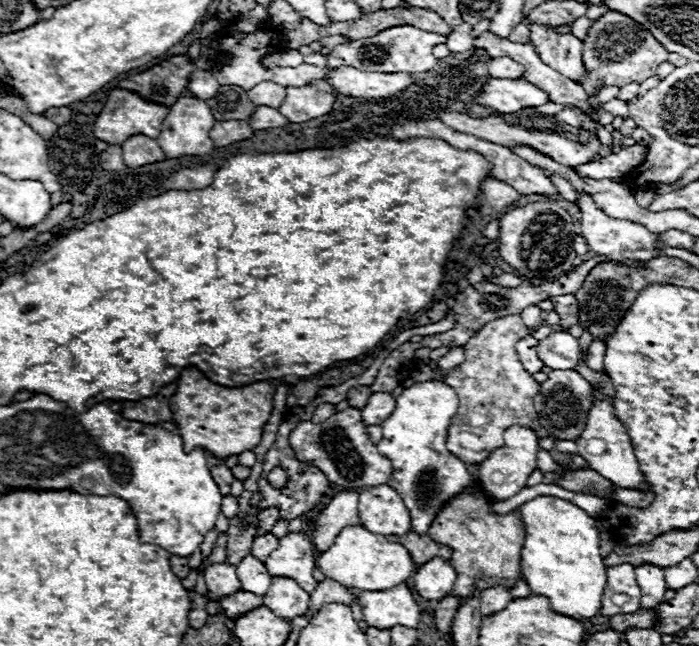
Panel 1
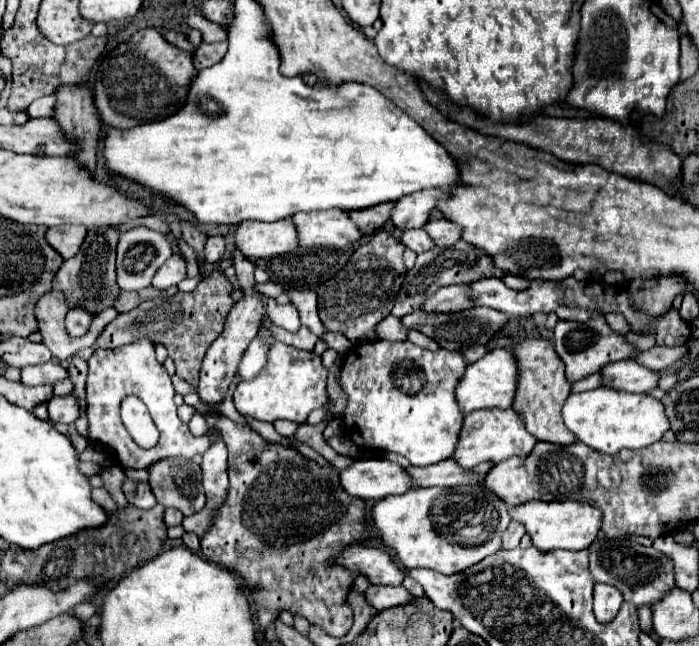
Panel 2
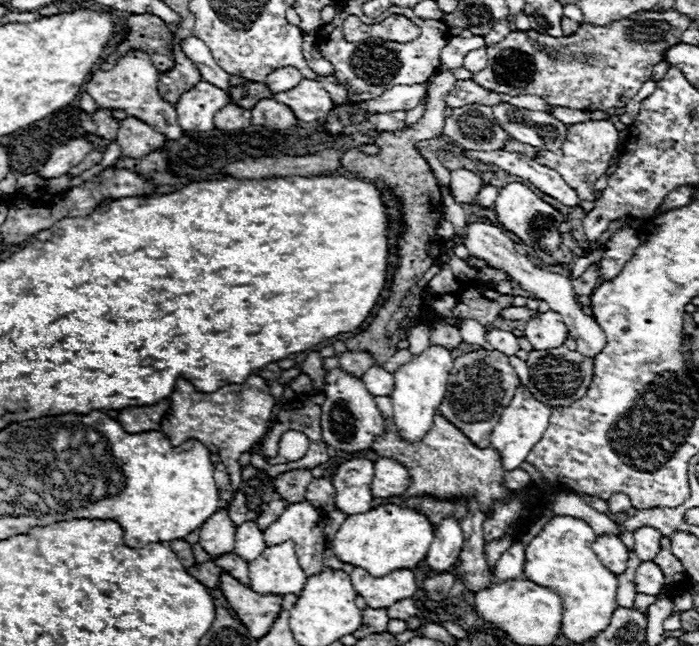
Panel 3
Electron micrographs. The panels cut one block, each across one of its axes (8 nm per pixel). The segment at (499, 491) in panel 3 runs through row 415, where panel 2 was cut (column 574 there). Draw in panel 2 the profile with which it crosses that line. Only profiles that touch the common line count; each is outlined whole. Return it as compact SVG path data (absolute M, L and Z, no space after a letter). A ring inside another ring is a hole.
M530 338L512 346L512 354L518 364L518 382L516 382L512 410L516 410L522 416L526 430L544 442L556 442L556 444L576 442L576 436L564 426L560 416L564 398L570 394L570 382L564 376L562 360L558 360L554 346L544 338Z

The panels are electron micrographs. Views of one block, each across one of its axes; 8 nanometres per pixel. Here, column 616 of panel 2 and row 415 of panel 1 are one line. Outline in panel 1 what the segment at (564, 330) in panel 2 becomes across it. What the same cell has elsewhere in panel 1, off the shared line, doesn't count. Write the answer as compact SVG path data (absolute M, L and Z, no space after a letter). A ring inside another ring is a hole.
M346 408L344 412L336 412L322 424L300 422L290 432L290 448L294 450L296 460L304 460L304 464L312 464L320 468L328 480L342 488L370 488L388 484L392 466L388 458L380 456L376 446L368 440L366 426L362 424L362 416L358 408Z

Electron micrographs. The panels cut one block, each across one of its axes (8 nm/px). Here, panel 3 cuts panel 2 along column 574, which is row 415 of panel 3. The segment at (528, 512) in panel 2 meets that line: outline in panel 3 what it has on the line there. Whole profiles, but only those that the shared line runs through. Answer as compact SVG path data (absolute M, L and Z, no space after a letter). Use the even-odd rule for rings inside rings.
M520 386L516 390L514 400L504 408L502 418L494 426L494 432L492 432L492 438L490 438L490 446L494 450L498 450L498 454L502 458L502 466L506 470L520 468L520 464L526 460L528 452L534 448L536 442L540 442L544 430L548 428L548 418L550 418L550 408L540 404L524 386Z

